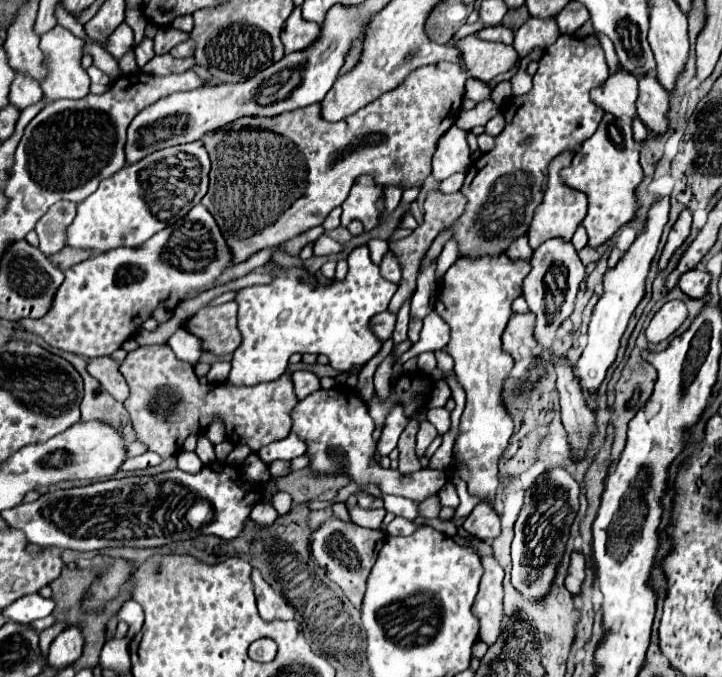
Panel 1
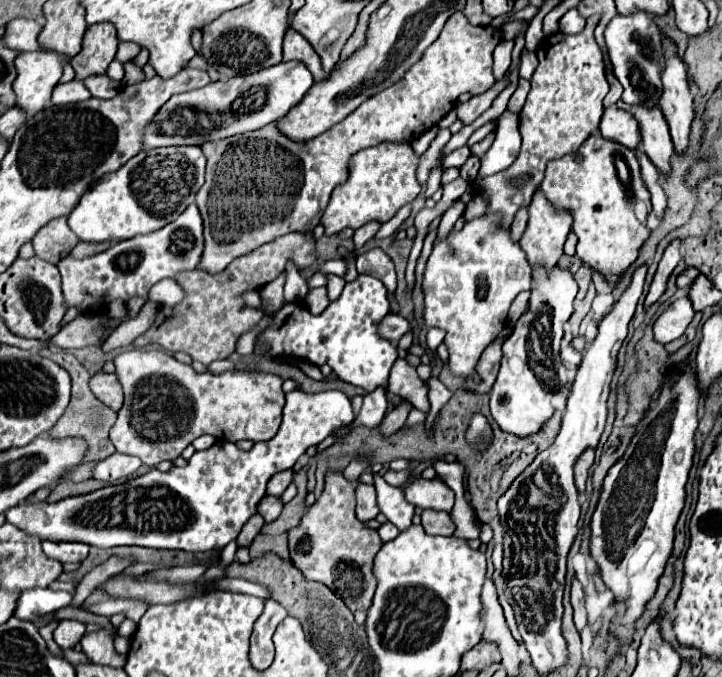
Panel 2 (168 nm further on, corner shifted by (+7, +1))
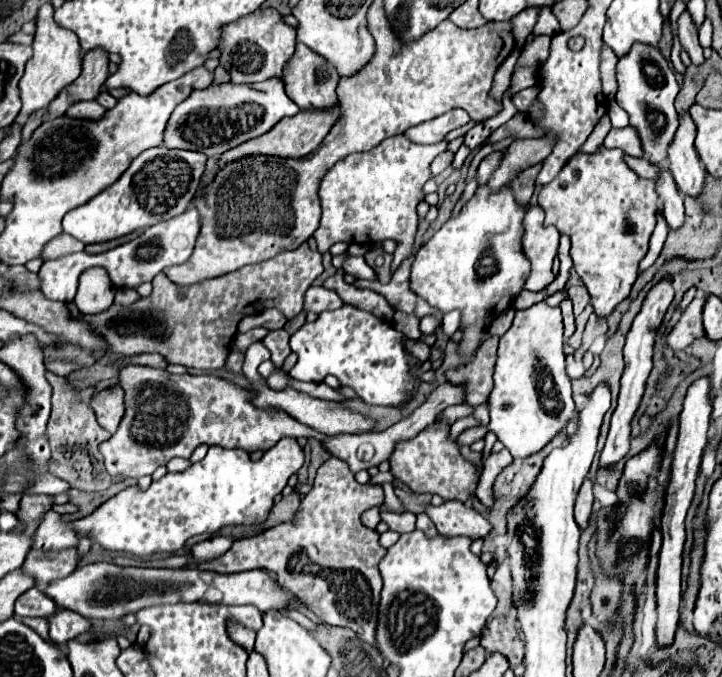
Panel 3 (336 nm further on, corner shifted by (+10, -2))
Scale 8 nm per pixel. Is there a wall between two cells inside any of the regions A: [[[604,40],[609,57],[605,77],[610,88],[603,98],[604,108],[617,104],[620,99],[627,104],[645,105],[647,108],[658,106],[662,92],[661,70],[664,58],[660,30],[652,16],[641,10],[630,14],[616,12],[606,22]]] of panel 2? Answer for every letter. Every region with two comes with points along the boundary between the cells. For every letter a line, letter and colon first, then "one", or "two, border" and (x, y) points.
A: two, border (608, 63), (612, 65), (613, 75), (622, 86), (620, 98)

